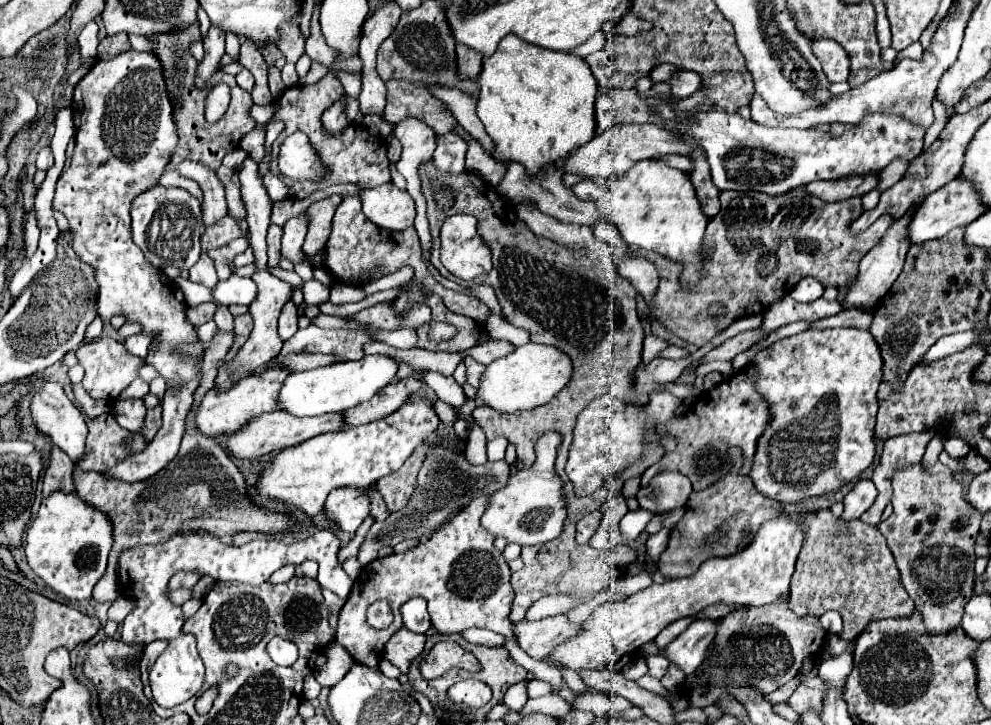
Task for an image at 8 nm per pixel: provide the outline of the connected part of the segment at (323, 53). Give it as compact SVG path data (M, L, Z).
M321 3L317 5L317 9L313 13L313 31L311 31L311 37L307 39L305 53L313 61L319 61L325 67L331 67L335 63L335 59L337 59L337 53L333 53L333 49L329 49L329 45L321 37L321 31L319 31L319 9L321 9Z

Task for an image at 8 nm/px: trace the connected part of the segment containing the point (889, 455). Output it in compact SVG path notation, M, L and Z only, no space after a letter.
M935 431L925 433L911 433L911 435L899 435L885 441L885 449L881 455L881 461L873 473L873 483L879 489L877 501L861 515L861 521L867 525L877 525L881 521L881 513L891 501L891 477L893 471L905 465L915 465L921 461L927 443L933 439Z

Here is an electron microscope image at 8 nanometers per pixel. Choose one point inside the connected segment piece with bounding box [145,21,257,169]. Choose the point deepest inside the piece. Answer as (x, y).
(199, 140)

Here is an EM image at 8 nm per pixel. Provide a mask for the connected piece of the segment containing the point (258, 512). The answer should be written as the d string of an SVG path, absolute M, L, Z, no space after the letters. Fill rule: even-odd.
M189 413L185 419L185 437L181 441L177 457L163 471L147 481L105 481L101 473L85 473L81 469L75 469L73 481L77 485L77 495L85 503L107 513L107 517L111 517L113 521L113 549L109 553L107 569L93 589L95 601L113 601L119 596L118 559L121 549L129 549L135 545L157 545L179 531L199 531L223 537L239 531L277 533L293 525L293 515L267 513L249 501L249 497L245 495L245 481L235 463L215 437L197 433L197 429L193 427L193 417L195 413Z

